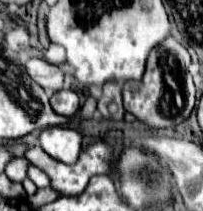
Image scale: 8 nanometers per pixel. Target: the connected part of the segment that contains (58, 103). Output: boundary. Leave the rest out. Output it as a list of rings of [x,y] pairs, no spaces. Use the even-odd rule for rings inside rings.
[[[63,89],[63,91],[57,91],[53,93],[51,97],[51,107],[55,113],[59,115],[65,115],[65,117],[71,117],[79,111],[79,97],[75,91],[71,89]]]

